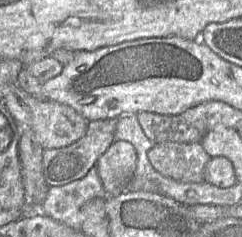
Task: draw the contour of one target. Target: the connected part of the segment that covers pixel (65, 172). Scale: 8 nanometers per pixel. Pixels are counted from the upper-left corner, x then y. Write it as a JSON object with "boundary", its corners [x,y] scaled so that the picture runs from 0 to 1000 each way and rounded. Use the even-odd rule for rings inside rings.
{"boundary":[[[438,502],[368,515],[339,582],[273,620],[186,629],[178,646],[178,743],[202,785],[256,785],[343,751],[409,662],[475,595],[483,502]]]}

